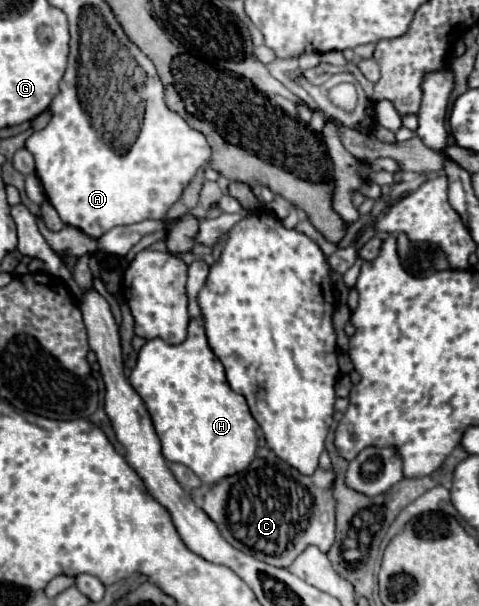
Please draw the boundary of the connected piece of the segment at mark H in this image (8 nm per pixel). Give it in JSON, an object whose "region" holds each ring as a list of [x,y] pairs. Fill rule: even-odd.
{"region":[[[202,319],[190,321],[188,337],[180,345],[168,345],[160,339],[146,341],[146,345],[138,353],[136,367],[132,369],[128,381],[144,401],[160,439],[162,455],[170,463],[186,465],[204,483],[216,483],[224,477],[230,477],[232,473],[240,473],[240,469],[246,469],[252,463],[258,447],[258,423],[254,421],[246,399],[240,393],[232,391],[232,387],[228,385],[220,359],[208,349]]]}

